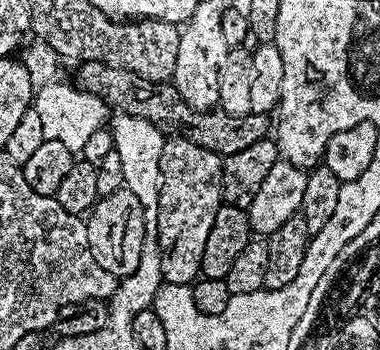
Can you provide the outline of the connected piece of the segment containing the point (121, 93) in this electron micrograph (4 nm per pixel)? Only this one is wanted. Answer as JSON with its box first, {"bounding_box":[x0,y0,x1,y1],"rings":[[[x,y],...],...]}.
{"bounding_box":[78,61,269,157],"rings":[[[101,61],[80,62],[78,67],[78,86],[90,95],[101,97],[108,108],[124,115],[141,117],[157,125],[159,131],[174,133],[176,136],[193,141],[201,145],[201,149],[209,149],[213,153],[226,157],[237,153],[237,149],[245,149],[248,145],[254,145],[256,141],[268,138],[267,120],[269,119],[266,114],[233,117],[218,109],[198,111],[189,106],[185,97],[181,97],[181,93],[177,93],[174,82],[154,83],[129,69],[114,67]]]}

